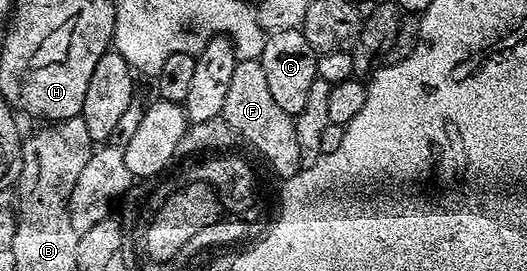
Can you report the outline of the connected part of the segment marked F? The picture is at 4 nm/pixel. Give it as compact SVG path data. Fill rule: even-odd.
M258 59L237 60L234 75L230 78L230 87L226 90L226 103L222 116L236 133L237 138L244 140L245 137L268 160L269 167L280 176L280 179L287 179L300 172L302 166L293 114L282 111L282 107L278 107L278 102L270 95L270 87L266 84L266 71L262 71L262 63Z

